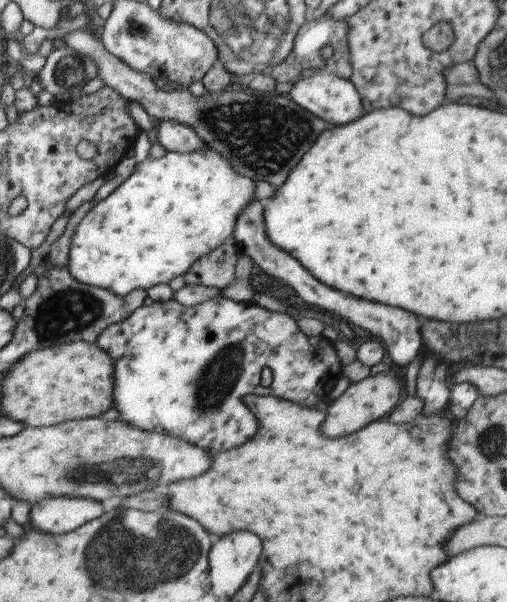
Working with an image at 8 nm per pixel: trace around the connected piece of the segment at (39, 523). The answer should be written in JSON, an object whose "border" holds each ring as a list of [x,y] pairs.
{"border":[[[50,497],[30,510],[30,524],[40,532],[68,534],[104,514],[102,504],[82,497]]]}

